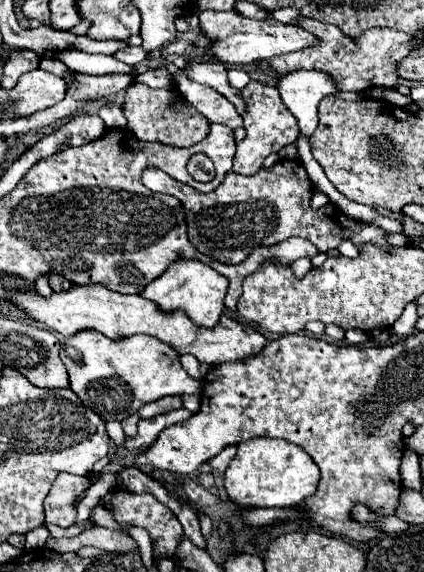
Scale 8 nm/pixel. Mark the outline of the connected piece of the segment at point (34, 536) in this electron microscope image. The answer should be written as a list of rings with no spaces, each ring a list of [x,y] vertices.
[[[39,526],[39,528],[31,530],[31,532],[27,532],[25,538],[27,538],[25,550],[35,550],[35,548],[43,548],[45,542],[51,538],[51,534],[49,534],[49,530],[45,526]]]

